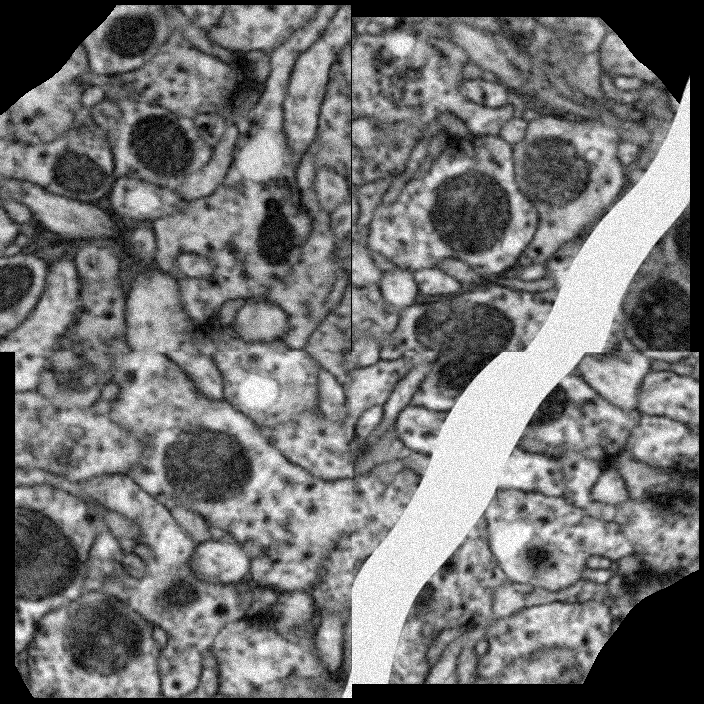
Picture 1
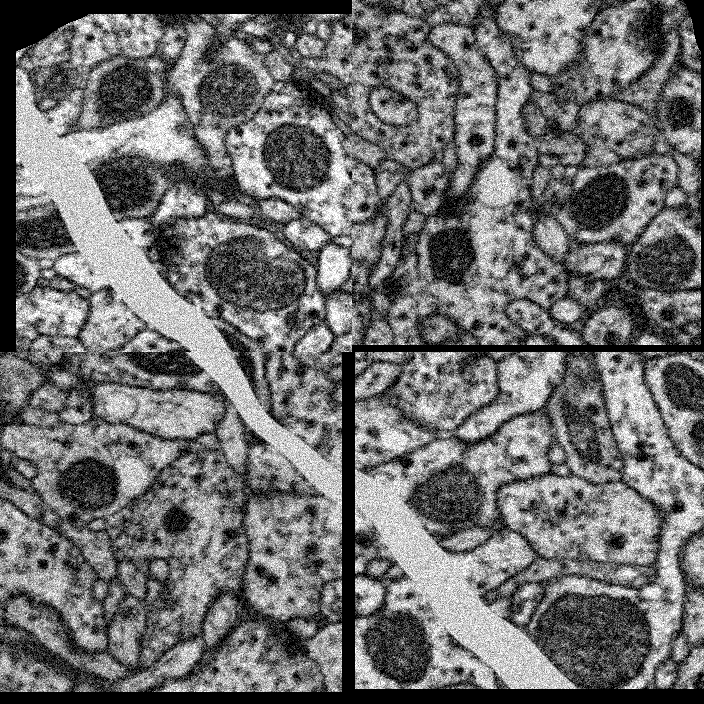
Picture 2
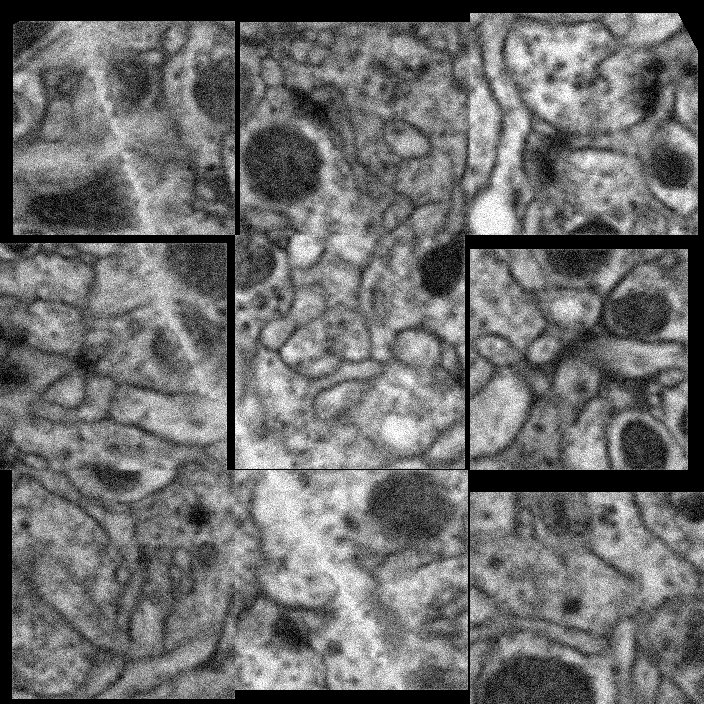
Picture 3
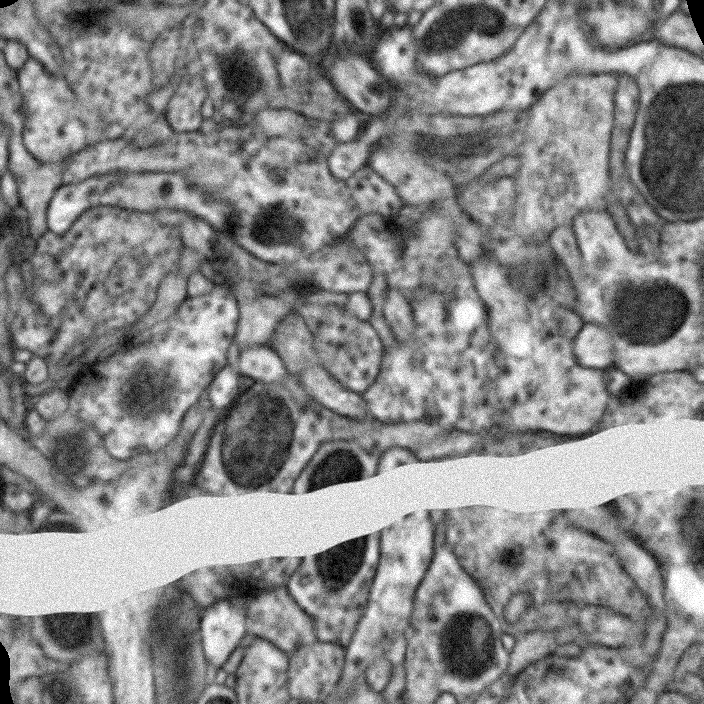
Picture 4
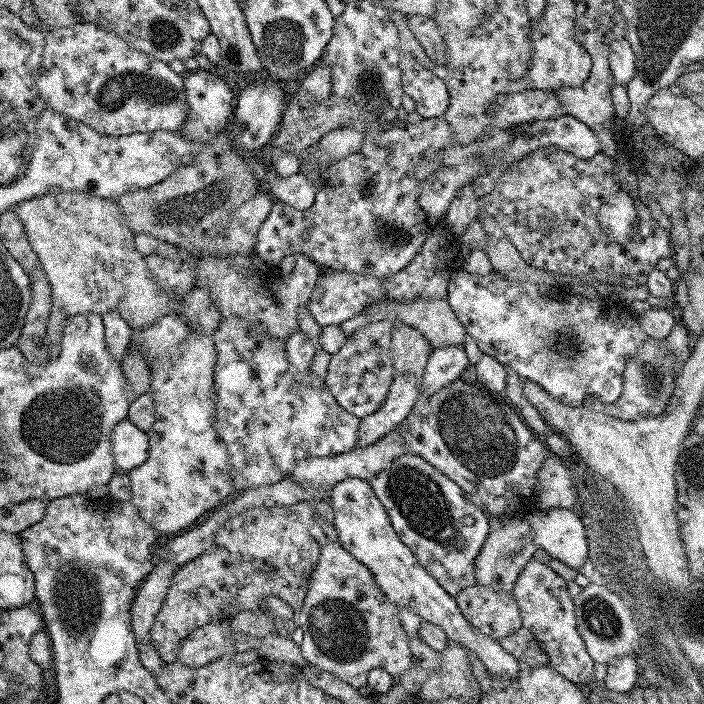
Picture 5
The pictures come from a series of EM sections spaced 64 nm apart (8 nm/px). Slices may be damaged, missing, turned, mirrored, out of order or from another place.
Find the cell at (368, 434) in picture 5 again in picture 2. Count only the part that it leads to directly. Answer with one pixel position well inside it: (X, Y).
(308, 349)

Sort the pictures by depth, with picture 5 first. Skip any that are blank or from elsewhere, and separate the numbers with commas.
5, 4, 2, 3, 1

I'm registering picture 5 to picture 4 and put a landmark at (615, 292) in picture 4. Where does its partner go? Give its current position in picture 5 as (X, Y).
(85, 396)

